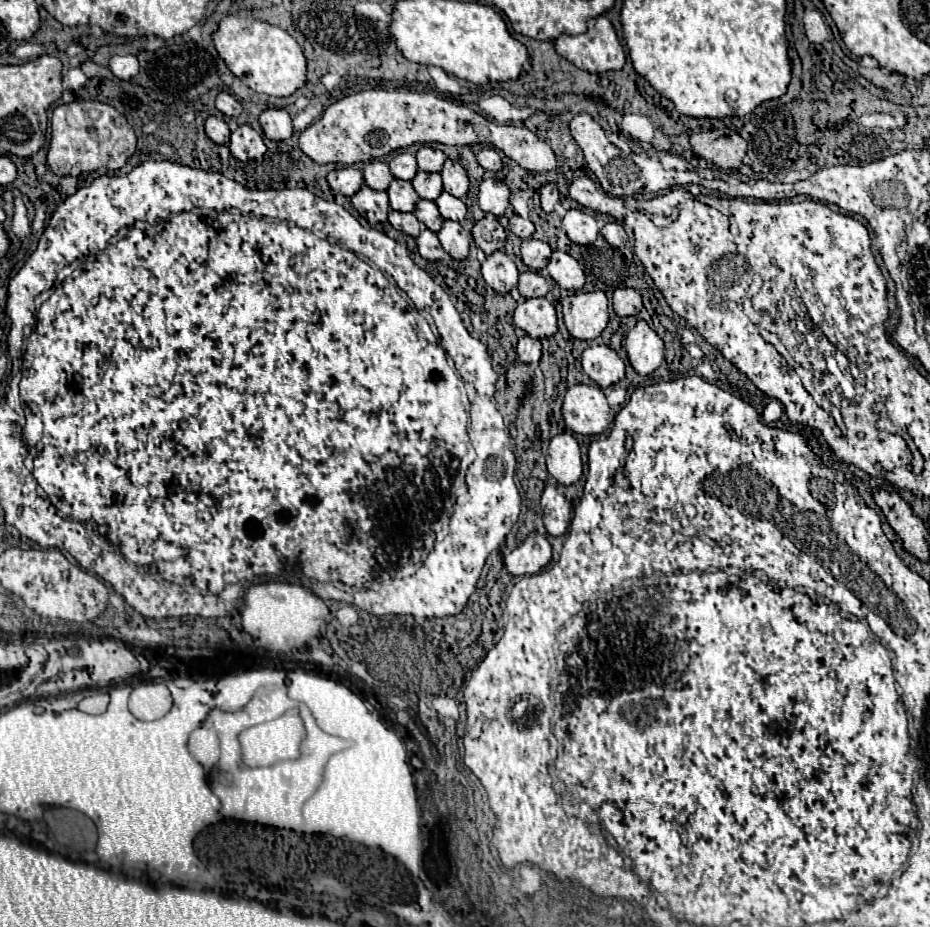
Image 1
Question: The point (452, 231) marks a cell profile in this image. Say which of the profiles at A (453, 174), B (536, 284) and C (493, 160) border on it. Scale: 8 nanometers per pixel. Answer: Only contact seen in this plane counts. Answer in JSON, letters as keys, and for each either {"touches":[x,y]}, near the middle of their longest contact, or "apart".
{"A":"apart","B":"apart","C":"apart"}

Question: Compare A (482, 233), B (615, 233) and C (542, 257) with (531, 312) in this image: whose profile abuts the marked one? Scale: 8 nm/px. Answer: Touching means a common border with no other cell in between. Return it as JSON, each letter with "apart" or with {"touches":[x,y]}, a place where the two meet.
{"A":"apart","B":"apart","C":"apart"}

